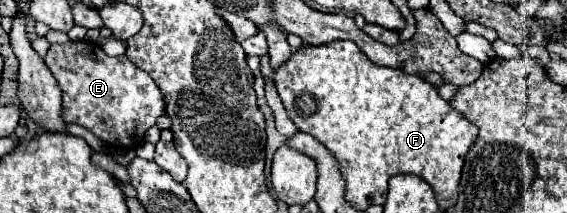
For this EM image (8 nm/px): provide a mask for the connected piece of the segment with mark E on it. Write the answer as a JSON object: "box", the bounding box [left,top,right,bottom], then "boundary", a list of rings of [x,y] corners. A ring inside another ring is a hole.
{"box":[46,44,164,148],"boundary":[[[52,44],[46,58],[48,70],[62,90],[62,116],[68,124],[80,124],[110,146],[134,148],[150,126],[164,114],[164,96],[150,74],[134,66],[126,56],[106,56],[96,44]]]}

